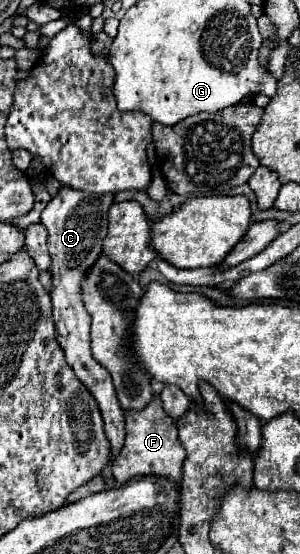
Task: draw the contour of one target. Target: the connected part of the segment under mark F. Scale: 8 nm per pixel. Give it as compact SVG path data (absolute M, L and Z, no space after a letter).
M155 396L155 400L143 412L125 412L125 422L127 422L125 446L123 452L111 464L111 472L115 476L117 486L123 486L135 476L159 476L167 478L169 482L173 480L173 484L179 484L187 452L179 444L177 426L173 418L163 410L159 396Z

